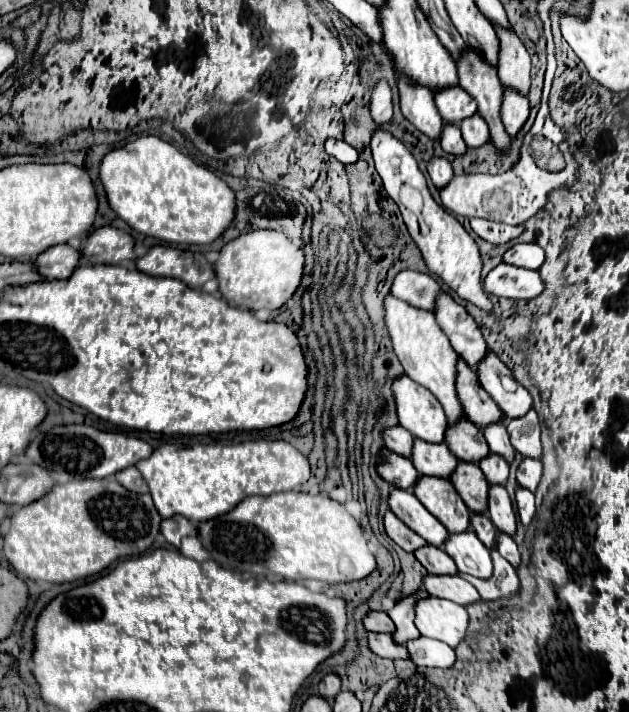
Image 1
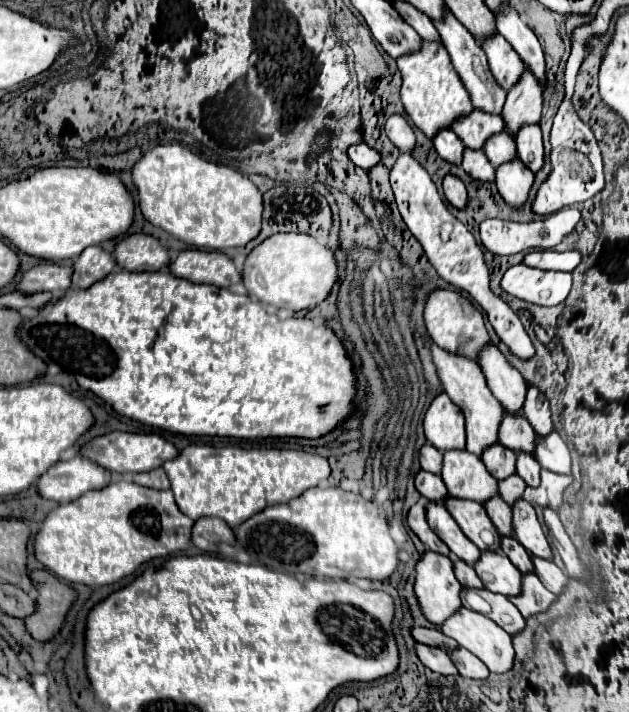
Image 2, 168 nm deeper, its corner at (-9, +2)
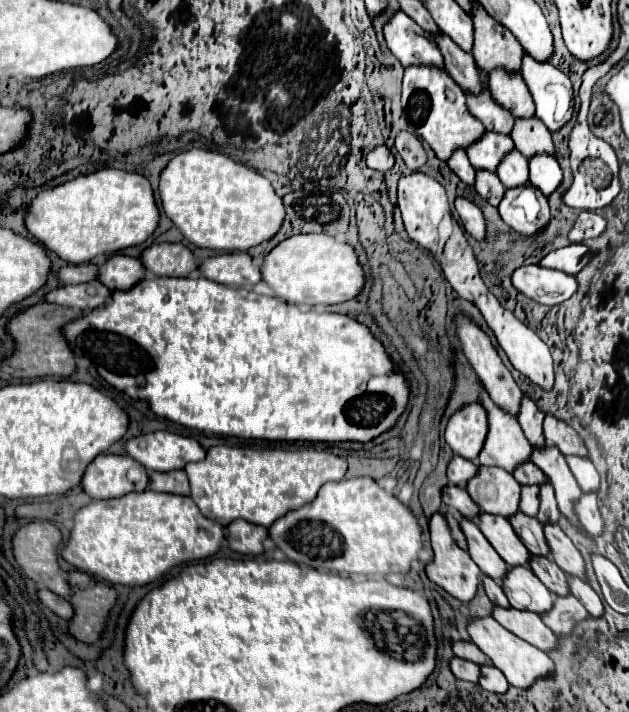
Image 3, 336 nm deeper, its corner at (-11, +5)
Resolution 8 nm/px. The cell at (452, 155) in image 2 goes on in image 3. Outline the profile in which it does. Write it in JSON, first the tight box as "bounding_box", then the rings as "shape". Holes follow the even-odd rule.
{"bounding_box":[448,149,474,185],"shape":[[[454,149],[454,153],[448,159],[448,165],[466,185],[474,185],[474,167],[470,165],[464,149]]]}

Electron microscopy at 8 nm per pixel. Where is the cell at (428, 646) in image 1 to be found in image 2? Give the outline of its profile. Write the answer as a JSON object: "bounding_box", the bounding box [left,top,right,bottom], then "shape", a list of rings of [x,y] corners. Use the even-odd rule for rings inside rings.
{"bounding_box":[450,648,490,680],"shape":[[[458,648],[458,650],[454,650],[450,656],[452,656],[452,660],[454,660],[454,664],[456,664],[458,672],[460,672],[460,676],[464,676],[464,678],[474,678],[474,680],[486,680],[486,678],[488,678],[490,670],[488,670],[486,664],[484,664],[482,660],[478,660],[472,652],[468,652],[468,650],[464,650],[464,648]]]}

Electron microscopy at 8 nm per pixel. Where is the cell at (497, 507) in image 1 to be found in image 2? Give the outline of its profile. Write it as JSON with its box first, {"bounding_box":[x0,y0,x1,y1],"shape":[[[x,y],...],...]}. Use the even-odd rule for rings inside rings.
{"bounding_box":[512,500,552,560],"shape":[[[518,500],[512,506],[514,512],[514,534],[516,540],[534,556],[538,558],[546,558],[552,560],[552,546],[546,538],[546,532],[536,516],[536,510],[532,504],[528,504],[526,500]]]}

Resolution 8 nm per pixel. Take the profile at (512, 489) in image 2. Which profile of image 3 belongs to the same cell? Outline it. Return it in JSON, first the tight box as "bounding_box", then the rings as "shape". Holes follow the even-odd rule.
{"bounding_box":[520,485,538,517],"shape":[[[524,485],[522,487],[522,491],[520,491],[520,511],[536,517],[536,513],[538,513],[538,487],[536,485]]]}

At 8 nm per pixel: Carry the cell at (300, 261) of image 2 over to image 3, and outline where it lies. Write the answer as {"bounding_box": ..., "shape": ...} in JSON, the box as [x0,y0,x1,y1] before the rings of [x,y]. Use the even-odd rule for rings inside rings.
{"bounding_box":[262,235,364,305],"shape":[[[294,235],[280,241],[262,265],[262,281],[274,291],[280,301],[306,305],[334,305],[356,297],[364,285],[364,273],[348,243],[336,241],[330,235]]]}

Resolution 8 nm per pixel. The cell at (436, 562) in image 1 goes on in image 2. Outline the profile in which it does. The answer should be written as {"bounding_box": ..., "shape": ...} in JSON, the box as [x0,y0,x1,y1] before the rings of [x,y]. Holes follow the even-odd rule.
{"bounding_box":[454,556,484,588],"shape":[[[454,556],[454,570],[456,570],[456,578],[462,582],[464,588],[484,588],[476,570],[470,564],[464,564],[462,560],[458,560],[456,556]]]}

